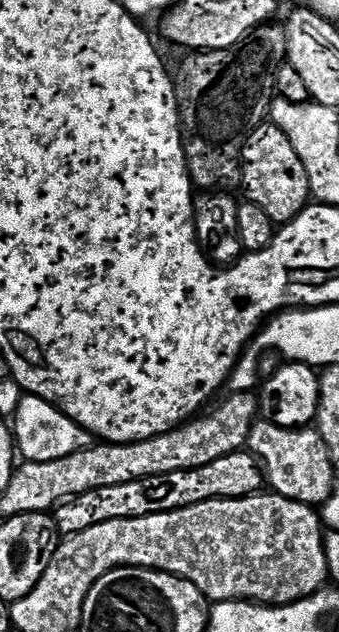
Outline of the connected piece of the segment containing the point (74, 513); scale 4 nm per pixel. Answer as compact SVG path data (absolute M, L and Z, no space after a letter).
M250 452L230 453L213 463L205 463L205 467L169 471L169 475L153 475L133 483L121 483L117 487L97 487L97 491L85 491L55 506L55 528L63 535L80 533L89 527L97 527L97 523L109 523L113 519L157 515L220 497L237 499L253 496L264 485L263 470Z

